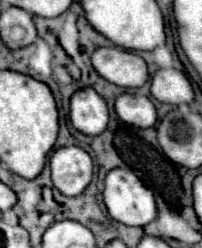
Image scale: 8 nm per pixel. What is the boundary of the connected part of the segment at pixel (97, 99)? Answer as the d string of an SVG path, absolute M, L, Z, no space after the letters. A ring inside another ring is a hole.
M81 88L71 96L69 118L75 130L97 136L107 128L109 112L105 100L93 88Z

